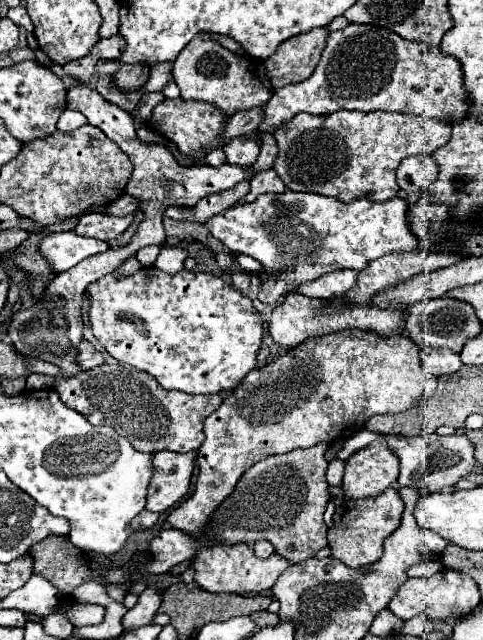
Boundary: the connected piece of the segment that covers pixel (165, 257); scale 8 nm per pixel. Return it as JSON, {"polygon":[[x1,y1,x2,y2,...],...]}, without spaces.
{"polygon":[[178,247,162,249,158,259,156,259,156,263,154,263,154,267,164,271,164,273,170,273,170,275,182,271,182,269,178,269]]}

